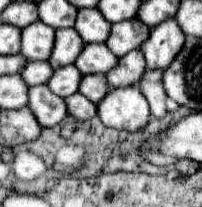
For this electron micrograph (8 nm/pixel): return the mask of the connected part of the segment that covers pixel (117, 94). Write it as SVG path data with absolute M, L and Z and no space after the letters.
M135 86L113 88L97 104L97 116L109 128L139 130L149 120L149 104Z

